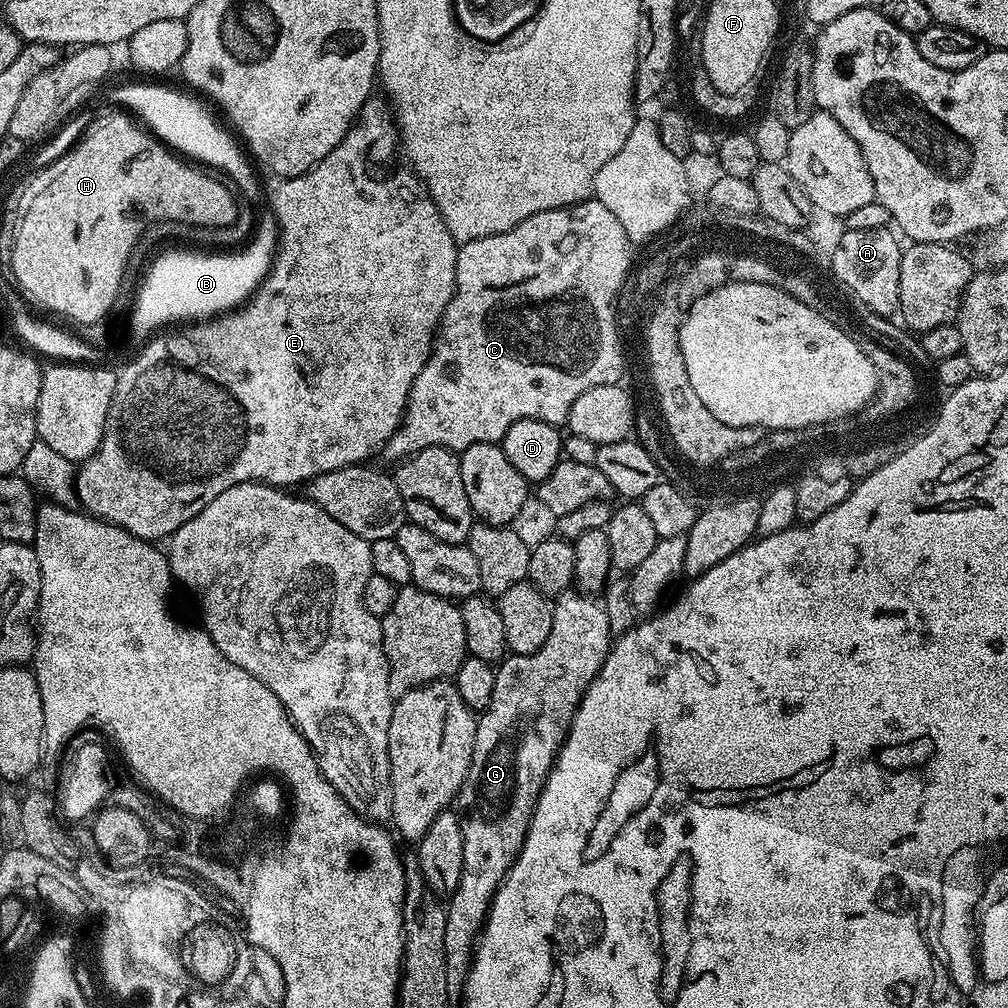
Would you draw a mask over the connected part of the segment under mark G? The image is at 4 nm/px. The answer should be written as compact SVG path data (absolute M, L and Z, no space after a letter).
M580 590L560 593L552 609L550 638L534 654L509 655L496 668L494 694L488 707L479 713L472 761L460 787L458 815L462 826L462 878L446 904L446 986L449 1001L456 1002L464 995L468 966L472 963L474 945L488 919L488 908L504 876L522 850L522 842L532 821L532 811L544 788L556 756L568 736L568 728L584 691L600 672L608 650L614 643L610 618L603 603L595 595Z

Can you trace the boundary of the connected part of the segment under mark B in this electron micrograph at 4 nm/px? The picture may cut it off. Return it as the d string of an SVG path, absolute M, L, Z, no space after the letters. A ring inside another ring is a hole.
M261 215L257 219L253 236L241 248L223 252L197 252L184 248L170 248L161 251L158 254L161 255L153 260L134 302L130 316L131 338L138 342L137 344L142 344L161 328L173 324L209 320L213 316L221 315L242 305L249 296L255 293L267 276L279 244L279 228L275 217L267 215L264 217Z

